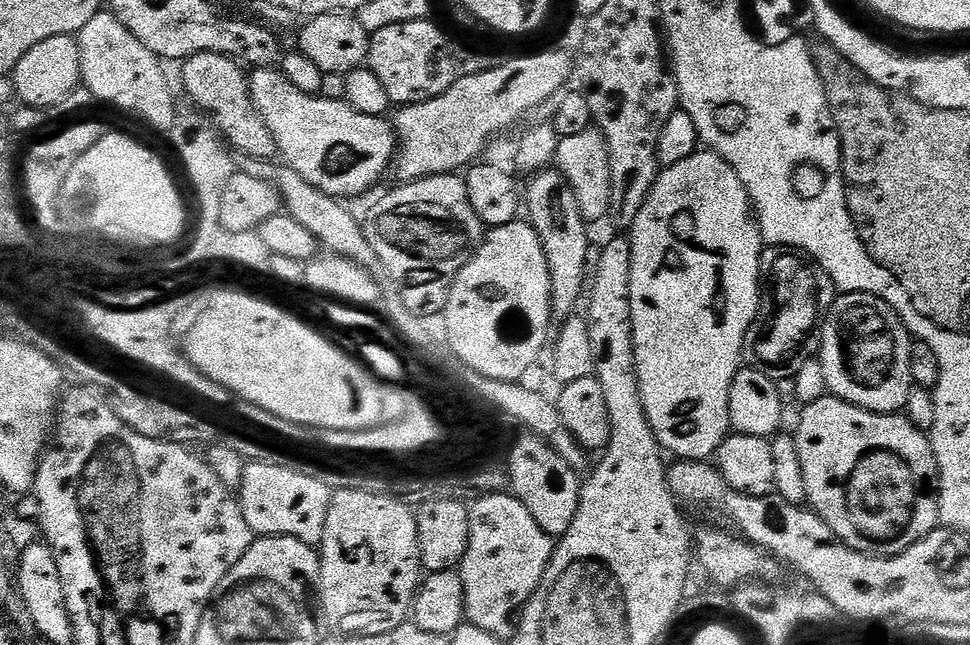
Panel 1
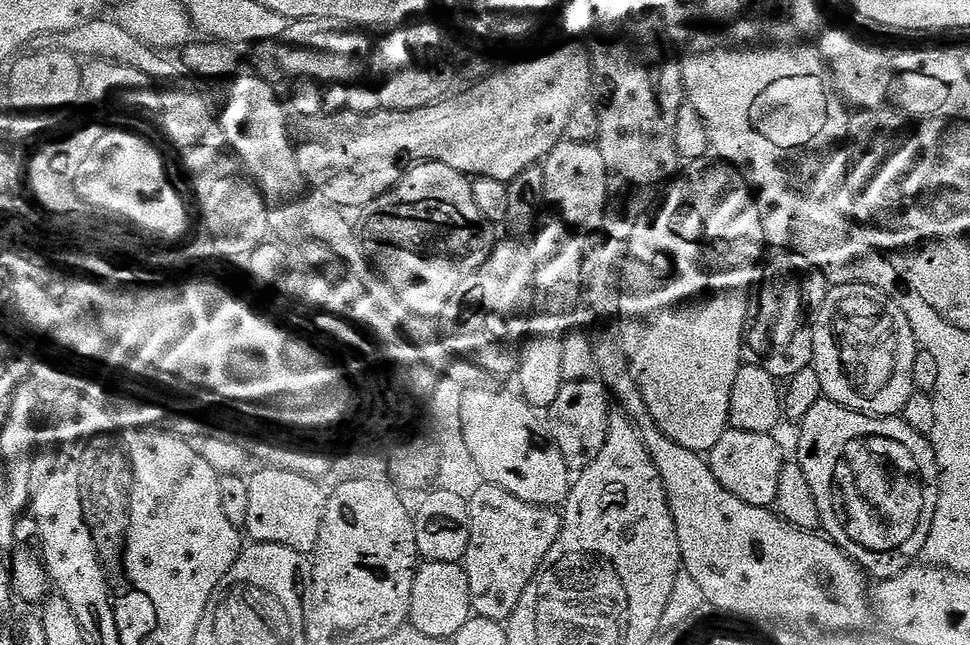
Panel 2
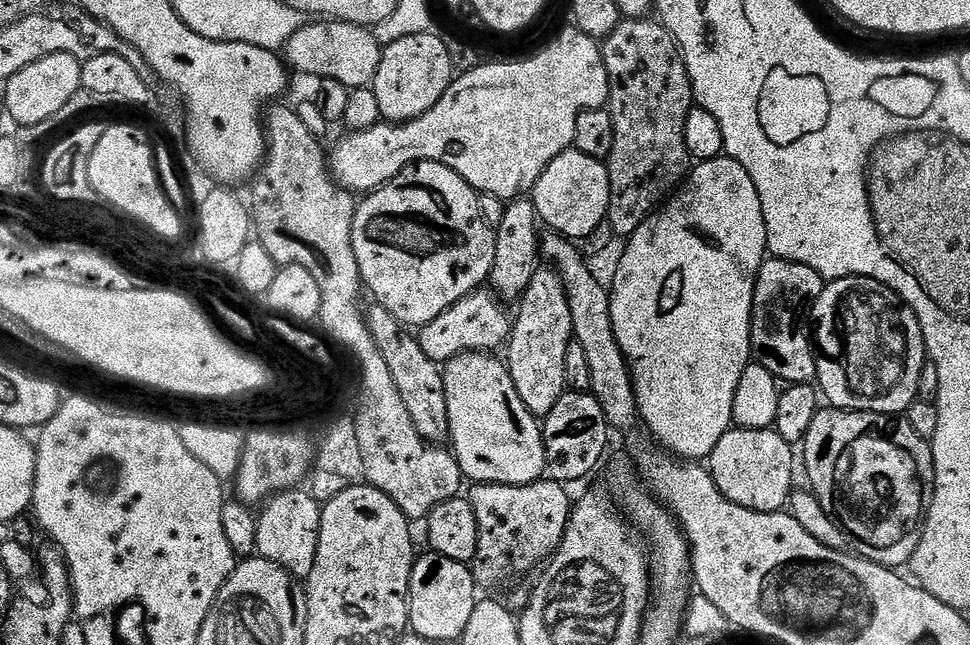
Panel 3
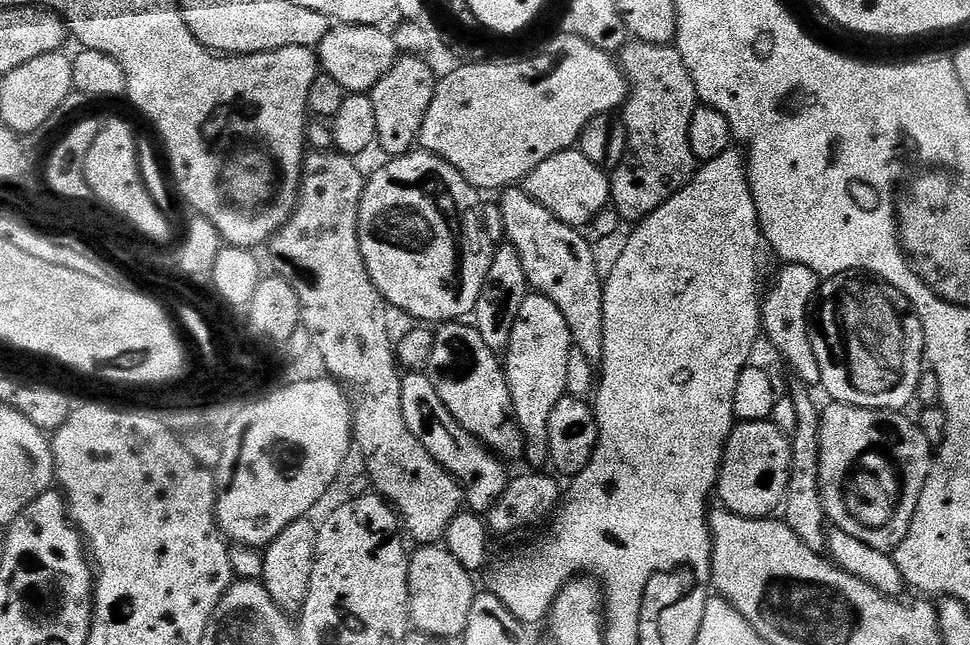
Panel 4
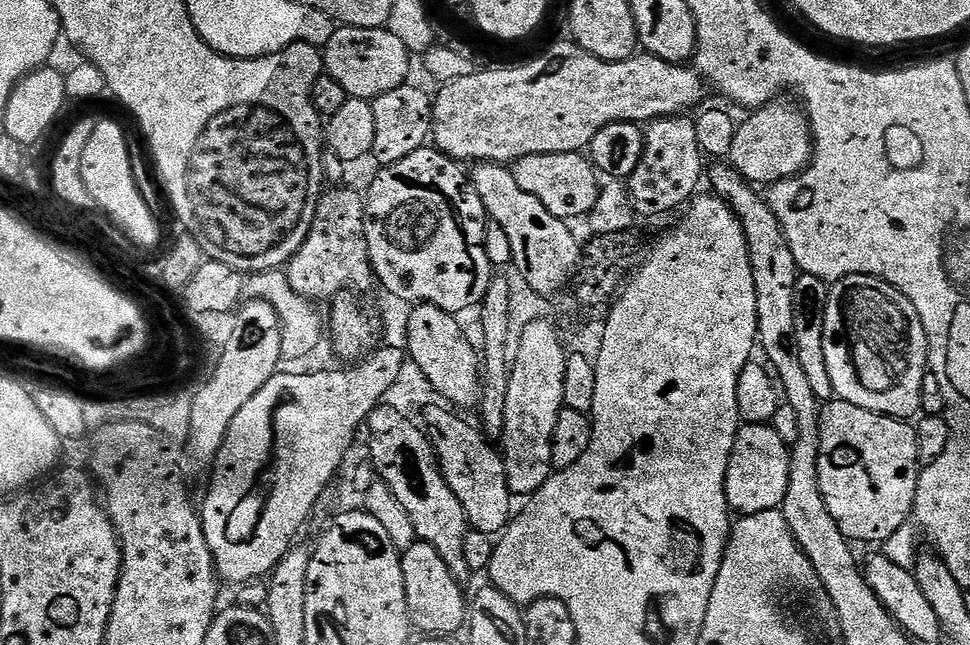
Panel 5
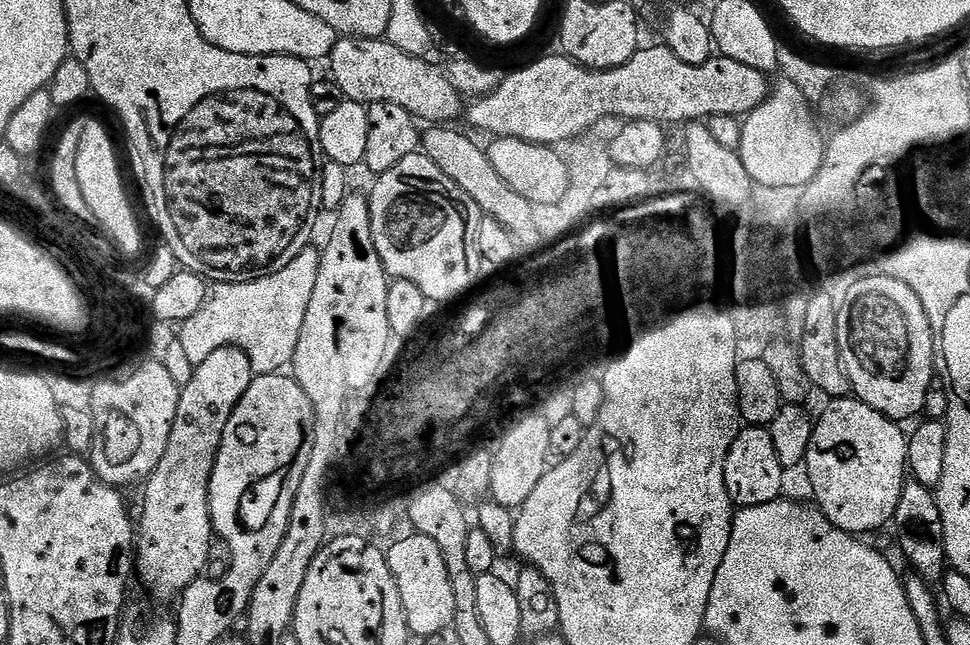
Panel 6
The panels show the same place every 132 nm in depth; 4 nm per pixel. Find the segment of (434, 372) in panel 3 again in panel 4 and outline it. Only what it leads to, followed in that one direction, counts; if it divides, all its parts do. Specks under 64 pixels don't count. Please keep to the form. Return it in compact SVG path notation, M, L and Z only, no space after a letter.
M409 371L400 381L402 386L402 414L406 418L406 426L419 436L426 446L430 458L442 465L464 489L464 502L471 511L487 514L496 505L498 498L506 490L510 479L505 461L485 446L481 440L474 438L450 410L446 410L446 402L438 398L438 390L434 390L431 375L423 372Z

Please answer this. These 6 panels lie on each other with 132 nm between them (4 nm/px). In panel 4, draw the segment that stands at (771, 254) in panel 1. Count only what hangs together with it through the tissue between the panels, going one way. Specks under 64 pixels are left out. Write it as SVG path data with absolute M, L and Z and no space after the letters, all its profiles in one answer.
M784 264L777 274L768 296L762 300L762 332L772 343L772 348L792 367L799 383L804 386L820 384L822 370L818 370L818 357L814 354L814 346L810 342L808 325L810 323L810 309L820 291L821 277L814 270L797 264Z

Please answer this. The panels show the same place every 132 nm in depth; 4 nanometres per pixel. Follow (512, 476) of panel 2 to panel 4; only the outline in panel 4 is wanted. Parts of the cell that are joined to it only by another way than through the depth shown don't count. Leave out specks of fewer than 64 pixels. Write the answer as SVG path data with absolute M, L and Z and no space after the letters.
M468 322L441 323L432 337L428 372L434 382L434 390L438 390L438 398L446 402L446 410L450 410L450 414L454 414L454 418L458 418L458 422L462 422L462 426L466 426L466 430L474 434L474 438L481 440L505 462L516 460L519 456L521 459L525 455L526 441L514 414L514 402L510 398L505 365L501 357L486 346L476 327Z

